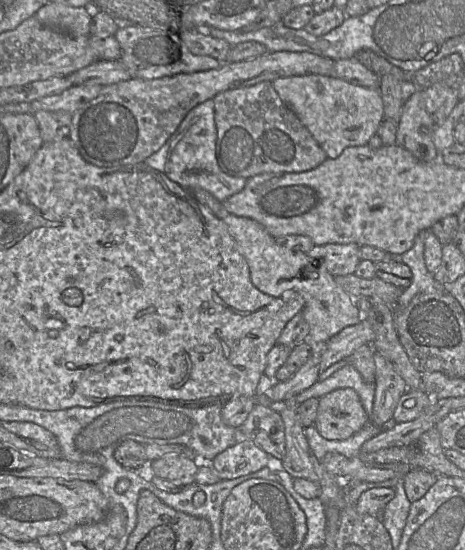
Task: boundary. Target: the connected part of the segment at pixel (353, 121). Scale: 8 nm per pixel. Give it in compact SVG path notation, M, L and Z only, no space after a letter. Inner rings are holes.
M317 74L281 77L272 83L281 100L309 130L329 159L338 158L347 147L367 145L384 120L383 100L378 89Z

